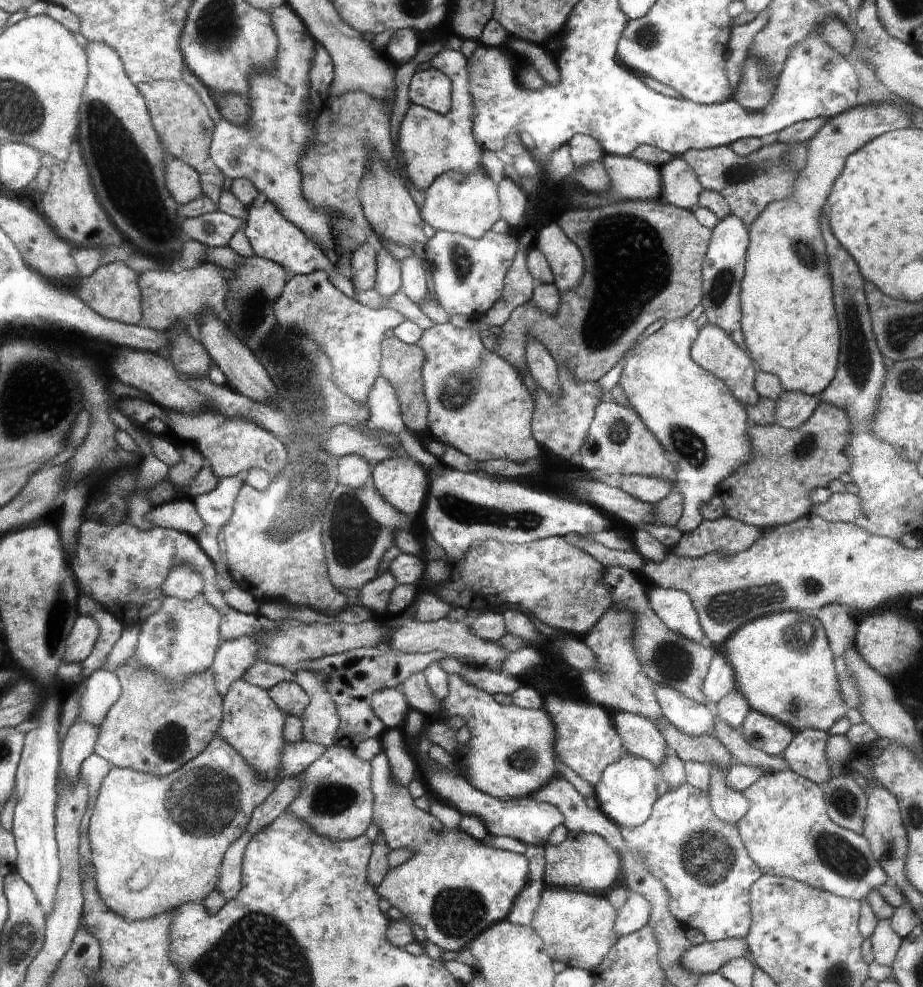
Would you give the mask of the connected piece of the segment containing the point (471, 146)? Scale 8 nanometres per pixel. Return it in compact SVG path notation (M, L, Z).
M442 50L427 64L450 79L452 106L446 114L442 114L420 105L411 104L406 112L398 132L398 146L404 155L410 178L416 186L427 189L433 180L450 169L465 172L476 169L480 162L480 150L473 137L473 101L469 93L468 58L455 50Z

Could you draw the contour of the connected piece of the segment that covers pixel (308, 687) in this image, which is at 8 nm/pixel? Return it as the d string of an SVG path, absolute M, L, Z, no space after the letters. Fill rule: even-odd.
M299 667L293 668L294 682L298 683L306 694L309 703L302 713L303 739L318 743L327 749L336 744L336 736L340 727L340 714L337 712L329 689L316 678L312 670Z

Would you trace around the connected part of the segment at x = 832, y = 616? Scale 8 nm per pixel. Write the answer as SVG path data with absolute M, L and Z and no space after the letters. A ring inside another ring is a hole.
M827 604L817 612L822 624L825 624L826 632L834 654L841 658L850 642L854 642L856 634L856 618L850 618L849 612L839 604Z

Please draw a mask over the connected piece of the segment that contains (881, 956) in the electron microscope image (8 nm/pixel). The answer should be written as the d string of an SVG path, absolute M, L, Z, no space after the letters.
M890 919L879 920L870 940L874 964L892 966L898 948L902 944L902 938L893 928L890 928Z

